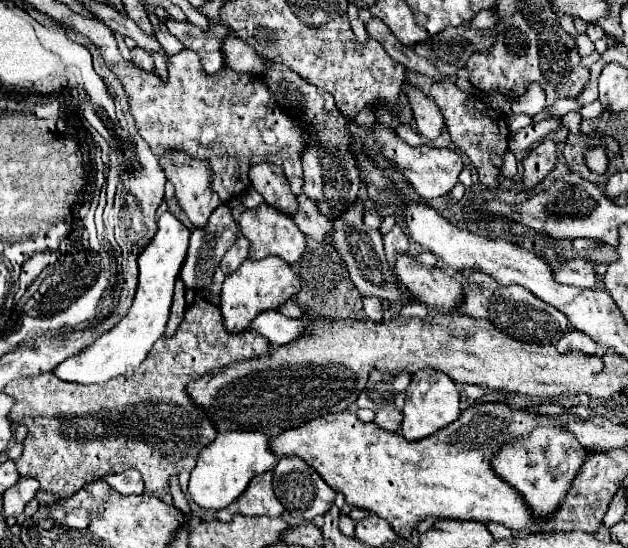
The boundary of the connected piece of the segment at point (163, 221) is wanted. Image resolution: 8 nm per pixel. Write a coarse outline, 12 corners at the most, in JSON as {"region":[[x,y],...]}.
{"region":[[171,212],[137,260],[129,314],[53,370],[77,384],[127,374],[163,336],[189,230]]}

